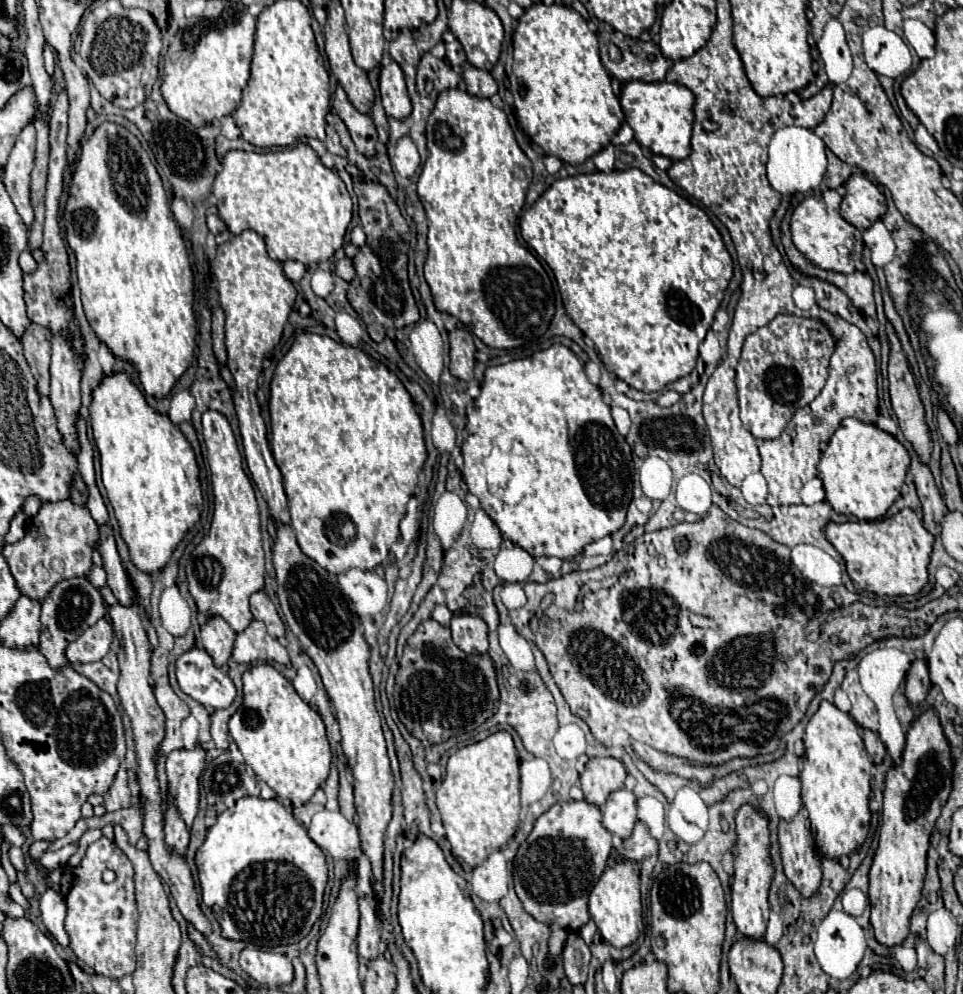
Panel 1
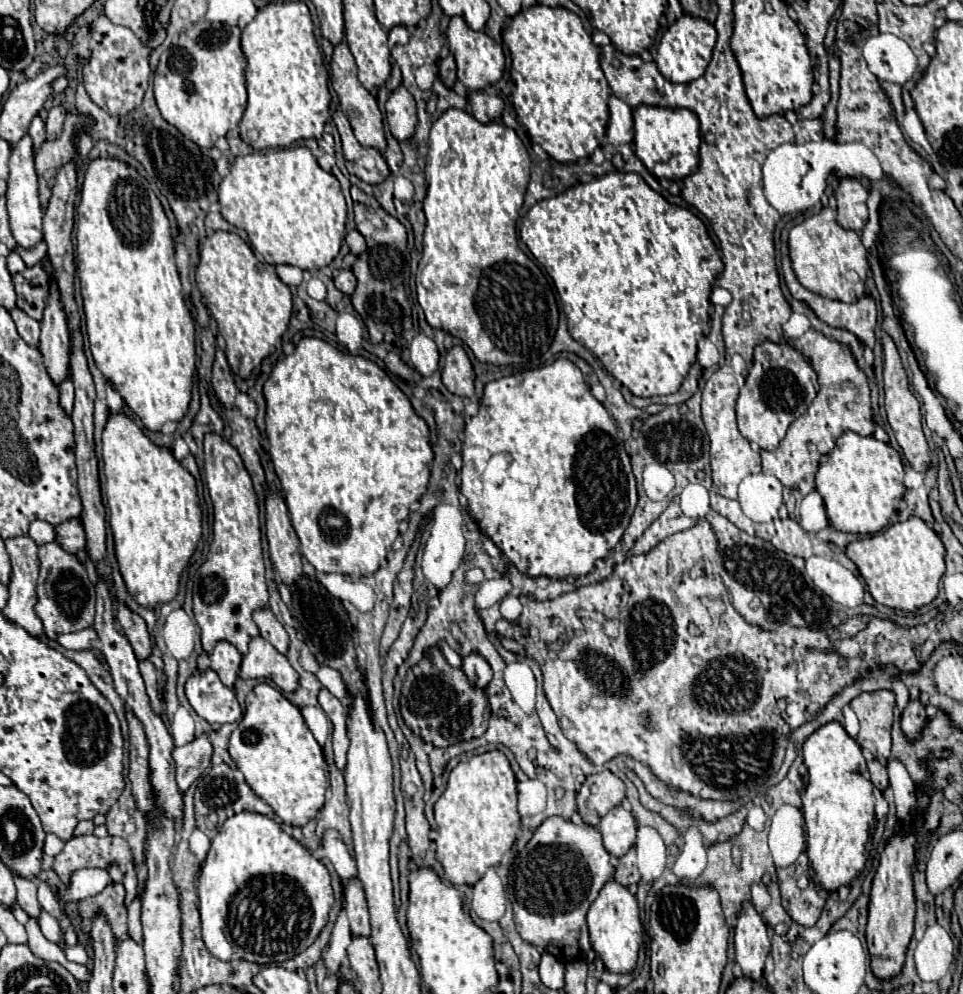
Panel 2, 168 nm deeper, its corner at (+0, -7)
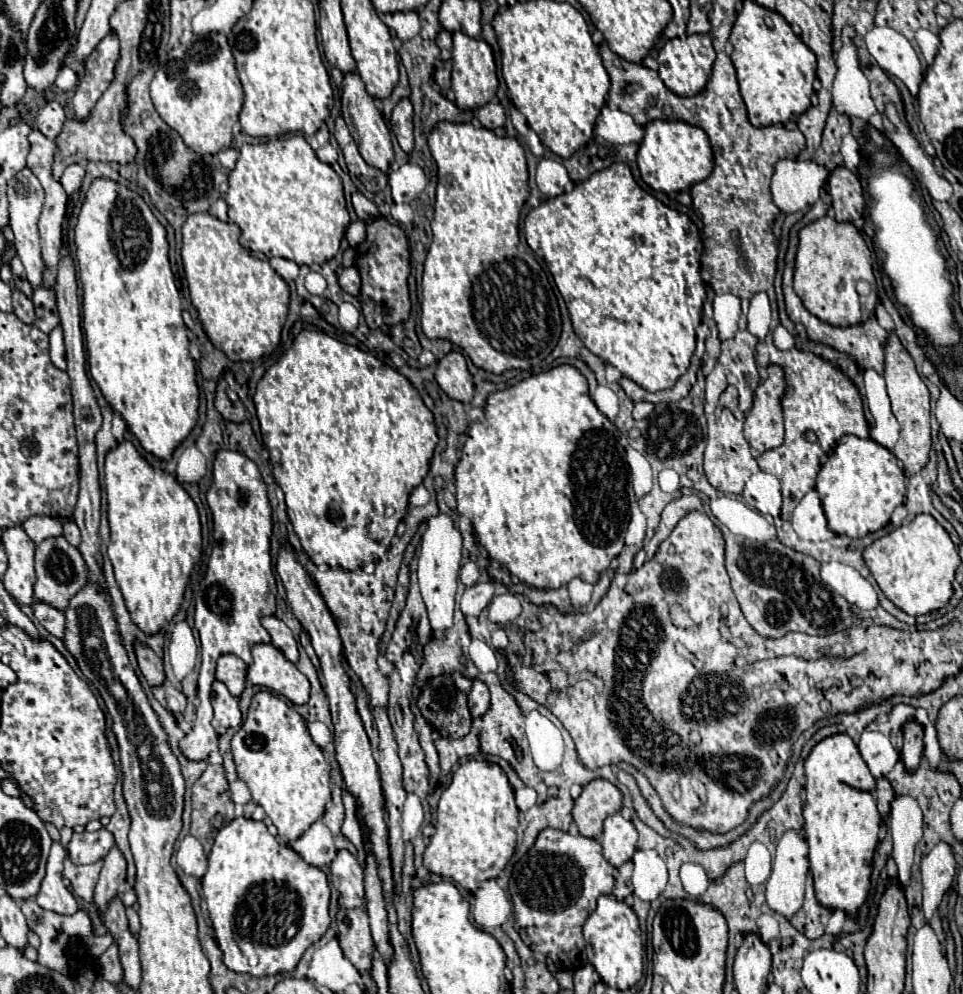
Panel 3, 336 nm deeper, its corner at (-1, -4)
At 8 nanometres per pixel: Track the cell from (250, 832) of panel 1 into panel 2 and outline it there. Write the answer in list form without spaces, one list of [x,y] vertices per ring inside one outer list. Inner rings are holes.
[[[242,811],[226,819],[212,839],[208,857],[198,875],[198,901],[204,943],[214,957],[222,961],[246,959],[258,965],[270,965],[288,961],[314,943],[328,921],[334,897],[330,873],[324,863],[314,859],[310,851],[290,837],[274,819]]]

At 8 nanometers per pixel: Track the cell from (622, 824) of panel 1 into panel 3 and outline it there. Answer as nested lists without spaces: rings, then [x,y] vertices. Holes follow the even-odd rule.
[[[615,814],[605,820],[603,826],[603,856],[605,860],[619,868],[629,862],[637,850],[637,830],[631,820],[625,820],[621,814]]]

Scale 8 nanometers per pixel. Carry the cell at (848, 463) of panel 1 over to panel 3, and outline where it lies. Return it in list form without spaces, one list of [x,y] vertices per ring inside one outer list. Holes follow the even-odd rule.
[[[843,436],[837,448],[831,452],[829,462],[817,476],[821,506],[827,516],[827,528],[833,534],[845,534],[849,538],[863,538],[865,534],[883,528],[893,510],[903,504],[905,498],[905,474],[897,466],[897,458],[873,440],[861,440],[857,436]]]

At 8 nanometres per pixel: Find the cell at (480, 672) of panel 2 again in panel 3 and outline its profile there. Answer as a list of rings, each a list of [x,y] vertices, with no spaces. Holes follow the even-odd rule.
[[[473,680],[473,688],[469,692],[469,710],[473,718],[479,718],[489,710],[489,690],[481,680]]]

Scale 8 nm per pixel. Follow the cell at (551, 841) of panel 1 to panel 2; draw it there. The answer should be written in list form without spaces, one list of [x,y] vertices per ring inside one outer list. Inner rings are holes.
[[[548,817],[534,833],[534,837],[526,845],[528,851],[528,867],[514,867],[508,875],[506,893],[514,907],[514,923],[520,933],[520,937],[540,949],[546,949],[548,953],[556,955],[562,963],[572,963],[582,957],[588,937],[588,925],[586,925],[586,911],[604,887],[608,879],[614,877],[614,865],[612,855],[602,845],[602,835],[592,825],[574,825],[572,821],[566,821],[562,817]]]

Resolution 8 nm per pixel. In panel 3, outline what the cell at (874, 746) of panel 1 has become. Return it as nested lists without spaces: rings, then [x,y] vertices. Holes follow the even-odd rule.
[[[879,778],[879,780],[877,780],[875,798],[877,798],[879,814],[881,814],[883,818],[887,818],[887,814],[889,814],[889,806],[891,806],[891,802],[893,802],[893,798],[895,798],[895,792],[893,792],[893,788],[891,788],[891,784],[889,784],[887,778]]]

